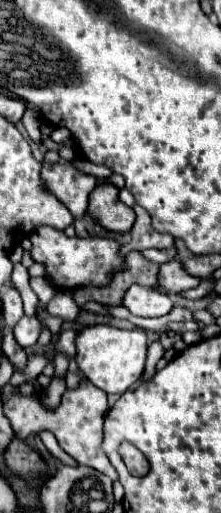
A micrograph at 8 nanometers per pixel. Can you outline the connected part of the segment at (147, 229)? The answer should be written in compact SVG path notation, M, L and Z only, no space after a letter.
M134 205L134 213L136 213L136 223L130 231L132 241L120 248L121 256L126 257L130 251L136 251L136 249L170 249L170 247L174 247L174 237L154 231L150 225L150 215L140 205Z

